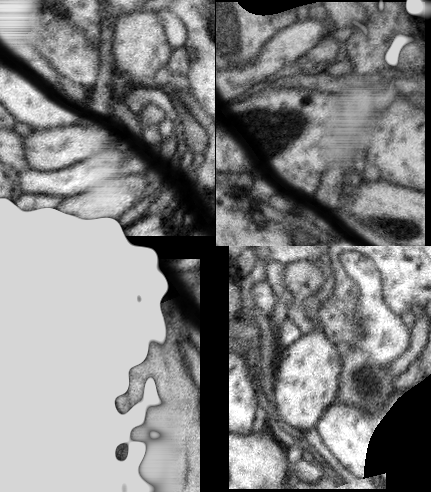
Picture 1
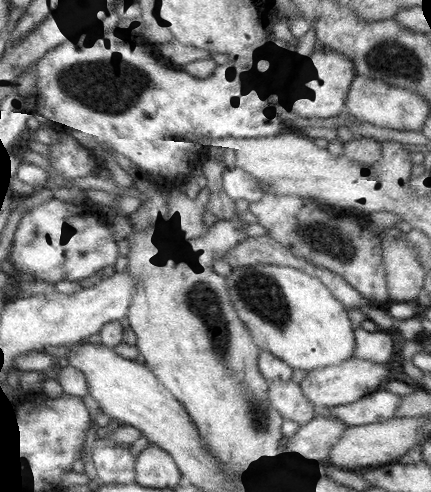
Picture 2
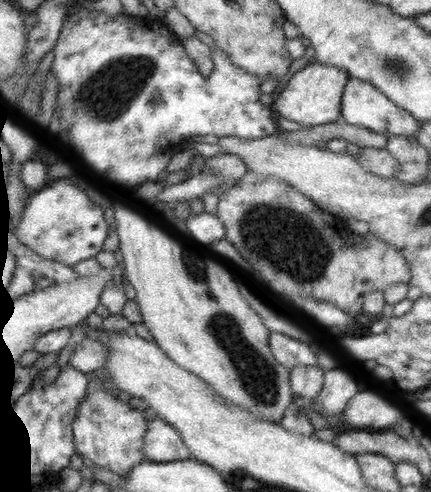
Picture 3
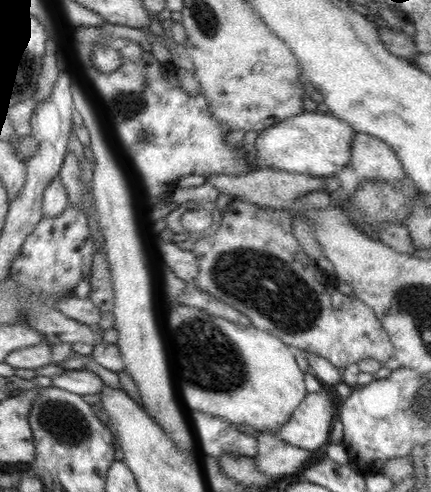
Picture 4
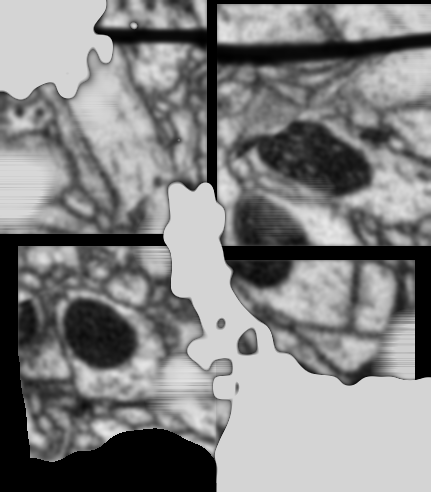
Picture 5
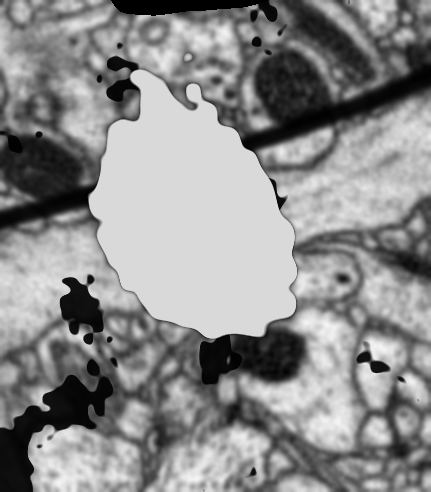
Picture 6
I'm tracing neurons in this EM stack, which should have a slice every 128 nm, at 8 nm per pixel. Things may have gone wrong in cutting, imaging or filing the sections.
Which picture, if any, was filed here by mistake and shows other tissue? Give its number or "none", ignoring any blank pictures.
none

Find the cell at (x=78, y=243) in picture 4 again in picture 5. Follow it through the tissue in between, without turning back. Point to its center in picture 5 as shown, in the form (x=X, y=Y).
(x=13, y=121)

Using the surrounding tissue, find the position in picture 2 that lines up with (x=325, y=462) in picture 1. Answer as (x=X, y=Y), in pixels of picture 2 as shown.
(x=366, y=137)

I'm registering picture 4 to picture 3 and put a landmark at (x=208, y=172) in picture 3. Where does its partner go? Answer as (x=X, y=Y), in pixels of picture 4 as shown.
(x=189, y=216)

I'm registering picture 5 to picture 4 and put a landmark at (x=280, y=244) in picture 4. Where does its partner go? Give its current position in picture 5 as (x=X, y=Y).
(x=326, y=115)

